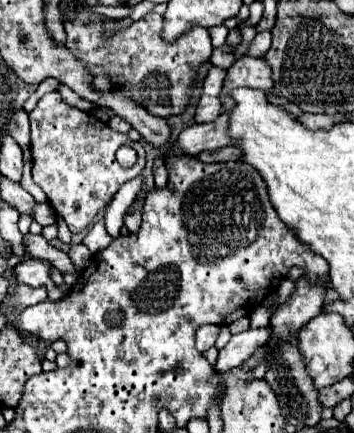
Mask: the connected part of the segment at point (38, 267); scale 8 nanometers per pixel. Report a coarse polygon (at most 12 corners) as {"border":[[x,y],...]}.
{"border":[[26,258],[16,266],[18,282],[54,288],[52,264],[40,258]]}

